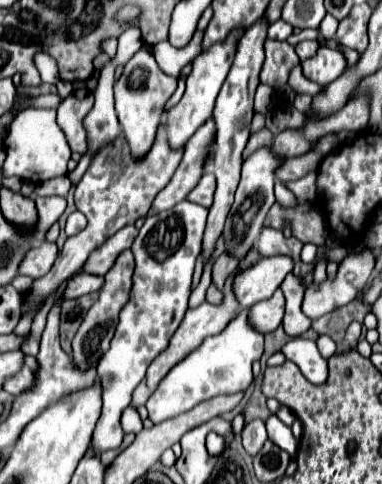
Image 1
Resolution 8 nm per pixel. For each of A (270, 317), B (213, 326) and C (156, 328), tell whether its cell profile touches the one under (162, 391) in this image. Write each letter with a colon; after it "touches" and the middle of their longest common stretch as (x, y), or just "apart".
A: touches (251, 324)
B: touches (186, 355)
C: apart

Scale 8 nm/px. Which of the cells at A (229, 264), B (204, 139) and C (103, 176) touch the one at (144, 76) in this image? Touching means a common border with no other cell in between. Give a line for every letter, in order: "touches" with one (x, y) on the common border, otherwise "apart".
A: apart
B: apart
C: touches (150, 147)

